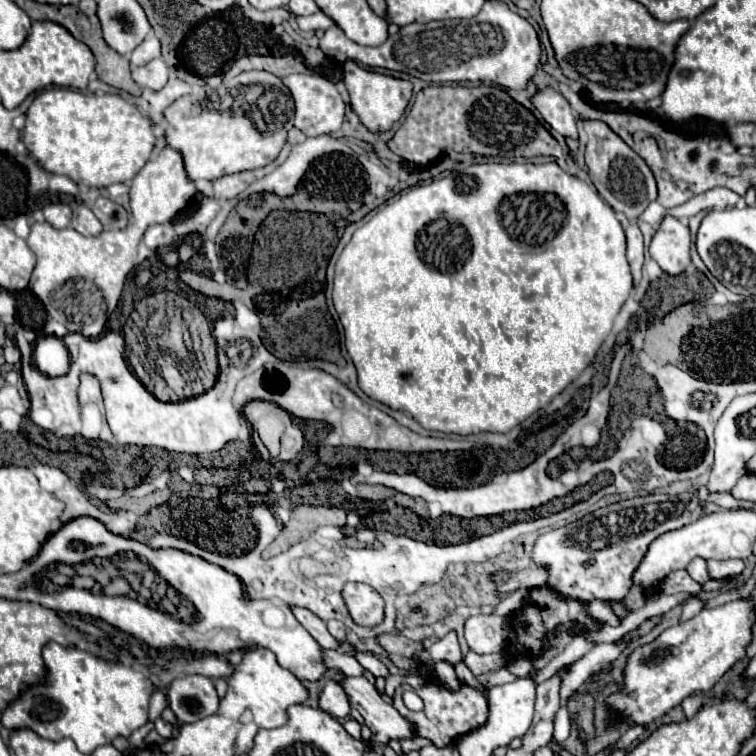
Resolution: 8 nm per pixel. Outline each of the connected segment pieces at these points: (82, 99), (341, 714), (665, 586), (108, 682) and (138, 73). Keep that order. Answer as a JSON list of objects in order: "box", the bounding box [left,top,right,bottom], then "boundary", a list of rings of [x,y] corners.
[{"box":[22,88,156,188],"boundary":[[[48,88],[34,98],[34,102],[26,112],[22,142],[26,144],[30,156],[36,162],[40,162],[40,166],[50,174],[68,176],[76,184],[106,188],[114,182],[132,180],[150,158],[156,138],[150,130],[150,120],[144,118],[134,106],[130,106],[118,94],[96,96],[96,94],[82,94],[78,90],[68,90],[68,88]]]},{"box":[318,680,350,720],"boundary":[[[328,680],[328,684],[324,686],[320,698],[318,698],[318,706],[320,710],[324,710],[326,714],[344,720],[350,714],[350,706],[348,706],[348,696],[344,694],[344,690],[340,690],[340,684],[336,680]]]},{"box":[660,570,702,594],"boundary":[[[676,570],[672,574],[668,574],[662,582],[660,582],[660,590],[664,594],[680,594],[680,592],[688,592],[688,594],[700,594],[702,586],[692,580],[688,576],[686,570]]]},{"box":[2,642,152,754],"boundary":[[[56,642],[46,644],[42,656],[48,670],[46,682],[28,688],[2,712],[2,726],[8,732],[28,728],[52,742],[72,738],[80,752],[92,754],[98,746],[110,744],[116,736],[128,738],[148,722],[152,682],[140,668],[106,662]]]},{"box":[132,58,168,90],"boundary":[[[162,58],[148,62],[146,66],[134,68],[132,78],[140,88],[150,88],[150,90],[162,90],[168,82],[168,66]]]}]

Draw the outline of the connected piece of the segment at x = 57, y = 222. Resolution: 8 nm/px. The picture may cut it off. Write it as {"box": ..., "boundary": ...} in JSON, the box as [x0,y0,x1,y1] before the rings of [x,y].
{"box":[44,204,72,228],"boundary":[[[48,204],[44,208],[44,216],[46,216],[46,222],[54,228],[68,228],[72,210],[66,204]]]}

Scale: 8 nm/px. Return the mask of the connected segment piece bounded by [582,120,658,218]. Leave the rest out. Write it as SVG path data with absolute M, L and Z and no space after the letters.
M588 120L582 122L582 128L588 136L586 142L586 166L590 170L590 180L596 190L616 212L624 212L628 218L638 218L646 206L658 196L656 180L648 164L620 138L616 136L604 122Z

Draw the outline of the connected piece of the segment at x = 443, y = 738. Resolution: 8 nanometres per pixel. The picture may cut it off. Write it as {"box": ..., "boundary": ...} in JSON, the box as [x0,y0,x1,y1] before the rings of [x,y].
{"box":[394,674,488,748],"boundary":[[[426,674],[424,682],[426,682],[424,686],[414,688],[414,692],[424,700],[424,710],[422,712],[412,712],[402,702],[402,692],[410,686],[402,684],[394,692],[394,708],[414,726],[416,736],[428,738],[436,748],[444,748],[444,746],[452,746],[456,742],[456,738],[468,734],[468,732],[474,732],[474,730],[478,730],[480,726],[486,724],[488,702],[486,702],[482,690],[478,690],[476,686],[468,686],[464,682],[460,682],[458,690],[450,690],[440,680],[436,680],[432,674]]]}

